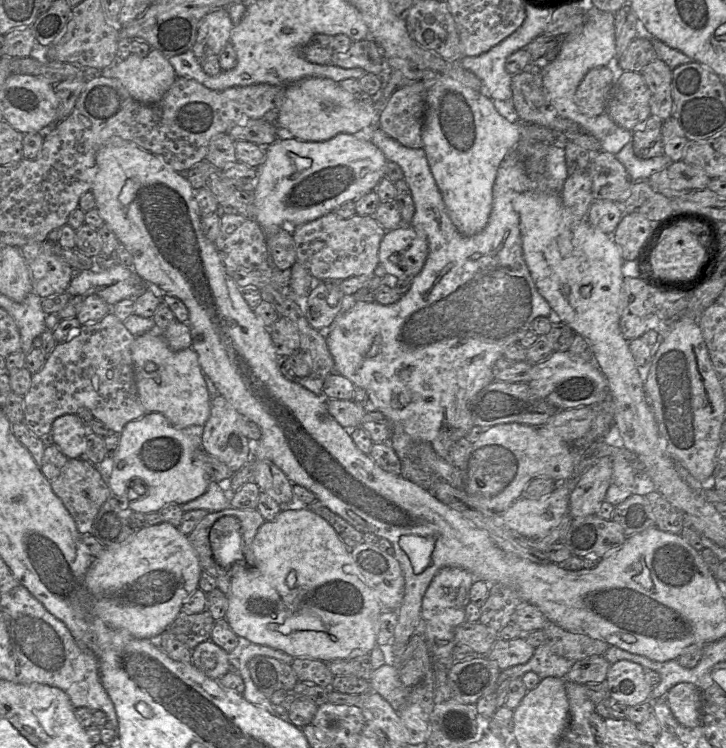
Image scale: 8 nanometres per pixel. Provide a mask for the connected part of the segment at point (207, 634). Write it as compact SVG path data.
M208 610L187 615L182 611L175 621L167 628L166 633L193 650L198 644L211 638L216 620Z

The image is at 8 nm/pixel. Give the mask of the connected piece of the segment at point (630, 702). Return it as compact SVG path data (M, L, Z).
M629 660L610 664L605 684L609 696L627 707L647 702L651 697L652 687L646 680L646 669Z

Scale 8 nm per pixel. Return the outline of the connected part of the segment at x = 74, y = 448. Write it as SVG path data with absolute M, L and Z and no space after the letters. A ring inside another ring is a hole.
M64 414L52 424L53 445L68 459L82 458L86 451L88 428L76 414Z

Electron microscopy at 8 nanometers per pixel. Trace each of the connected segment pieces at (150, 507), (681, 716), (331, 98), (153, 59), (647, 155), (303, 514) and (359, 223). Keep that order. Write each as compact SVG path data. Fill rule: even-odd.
M148 412L128 422L119 434L120 443L111 465L105 469L111 493L120 500L122 508L148 514L159 512L168 504L183 505L201 496L210 482L205 469L193 464L197 452L202 449L202 432L203 426L177 428L158 412ZM133 480L141 480L146 492L139 499L129 500Z
M682 682L673 686L665 700L675 719L683 726L695 728L702 723L702 694L692 683Z
M303 78L285 86L284 101L275 124L278 129L287 130L292 137L305 141L321 142L342 133L355 134L368 126L378 125L392 94L386 99L382 87L377 95L371 95L374 97L372 104L363 104L330 78Z
M156 49L145 57L132 53L102 74L117 78L134 99L144 104L159 102L177 78L168 58Z
M650 116L632 131L631 143L638 158L650 159L664 154L661 132L663 123L659 117Z
M284 506L271 521L258 529L247 556L227 570L230 591L225 615L232 631L254 644L265 645L293 658L328 662L370 654L377 645L378 618L383 611L373 590L363 581L351 556L335 529L307 506Z
M335 212L328 213L316 220L296 226L292 236L295 242L296 259L315 280L343 280L357 276L374 276L379 265L380 243L386 231L373 216L354 215L348 219L340 218Z

